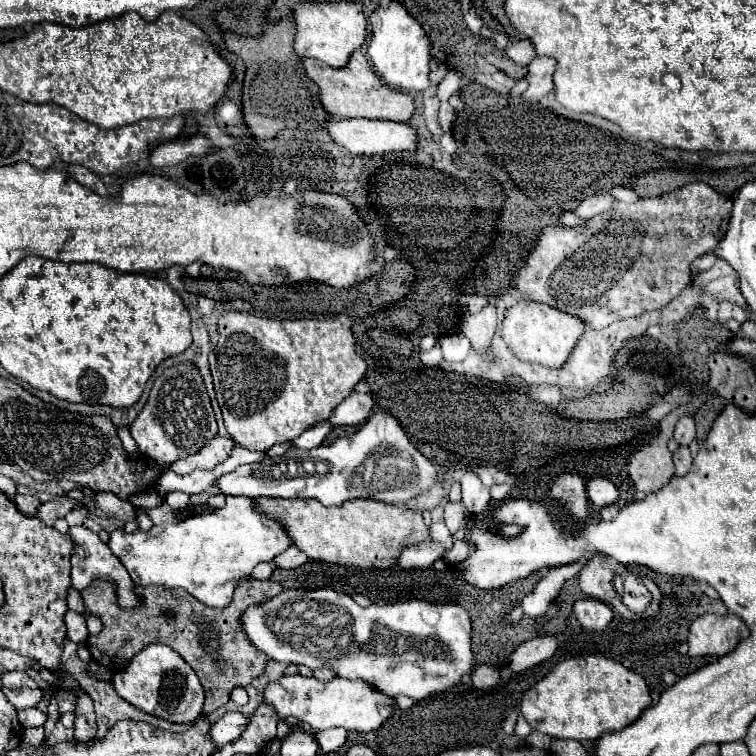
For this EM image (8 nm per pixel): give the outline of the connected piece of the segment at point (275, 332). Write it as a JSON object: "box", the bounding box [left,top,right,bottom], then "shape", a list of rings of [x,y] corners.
{"box":[208,310,368,452],"shape":[[[236,310],[218,318],[218,344],[212,348],[208,362],[230,438],[244,448],[260,452],[274,444],[290,442],[310,426],[328,420],[334,408],[364,378],[368,368],[356,352],[352,322],[346,316],[276,320]]]}

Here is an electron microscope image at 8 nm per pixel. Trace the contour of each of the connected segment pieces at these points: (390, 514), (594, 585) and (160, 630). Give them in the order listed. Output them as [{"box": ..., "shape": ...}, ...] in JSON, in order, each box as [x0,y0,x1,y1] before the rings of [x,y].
[{"box":[256,498,428,570],"shape":[[[258,498],[256,502],[262,512],[276,516],[288,528],[294,546],[316,562],[382,570],[396,564],[402,548],[428,538],[422,512],[378,500],[348,500],[332,508],[322,506],[318,500]]]},{"box":[580,556,642,620],"shape":[[[596,556],[596,560],[584,564],[584,568],[580,570],[580,588],[584,594],[588,594],[590,598],[602,600],[604,604],[608,604],[614,612],[618,612],[624,618],[636,620],[642,614],[634,614],[632,610],[628,610],[624,606],[624,602],[620,600],[620,594],[614,590],[612,580],[616,574],[626,574],[628,568],[612,558],[606,556]]]},{"box":[82,578,282,715],"shape":[[[244,578],[236,584],[232,602],[226,608],[208,608],[198,600],[192,600],[184,590],[172,590],[164,586],[134,586],[140,606],[126,610],[118,606],[116,586],[110,582],[94,580],[82,590],[86,614],[94,614],[102,620],[102,632],[88,638],[88,650],[96,662],[112,672],[120,672],[128,662],[144,650],[148,644],[158,642],[174,648],[198,674],[206,694],[202,712],[205,715],[230,700],[230,690],[236,686],[248,686],[252,678],[258,678],[268,662],[268,656],[260,652],[246,636],[240,624],[240,616],[252,604],[262,604],[282,592],[282,586],[274,580]]]}]

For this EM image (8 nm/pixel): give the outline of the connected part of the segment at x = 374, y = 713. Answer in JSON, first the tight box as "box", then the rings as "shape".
{"box":[264,674,396,732],"shape":[[[300,674],[294,676],[282,676],[280,680],[270,682],[264,688],[264,704],[270,704],[280,720],[286,720],[288,716],[294,716],[296,720],[308,724],[312,730],[328,730],[334,726],[344,726],[346,730],[358,730],[358,732],[370,732],[376,730],[388,720],[388,714],[396,708],[394,700],[390,696],[384,696],[362,680],[344,680],[334,678],[330,682],[320,682],[316,678],[306,678]]]}

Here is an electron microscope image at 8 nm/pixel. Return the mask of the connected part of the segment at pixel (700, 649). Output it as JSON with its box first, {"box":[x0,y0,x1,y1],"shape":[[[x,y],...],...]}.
{"box":[688,614,750,656],"shape":[[[704,614],[690,626],[688,656],[726,656],[748,636],[750,630],[742,618],[734,614]]]}

